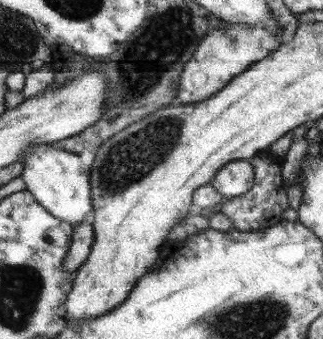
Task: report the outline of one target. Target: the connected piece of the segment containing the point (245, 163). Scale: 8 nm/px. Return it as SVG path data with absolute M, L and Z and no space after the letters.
M237 160L228 163L215 177L212 186L225 196L225 199L236 199L247 194L255 182L255 166L252 160Z

